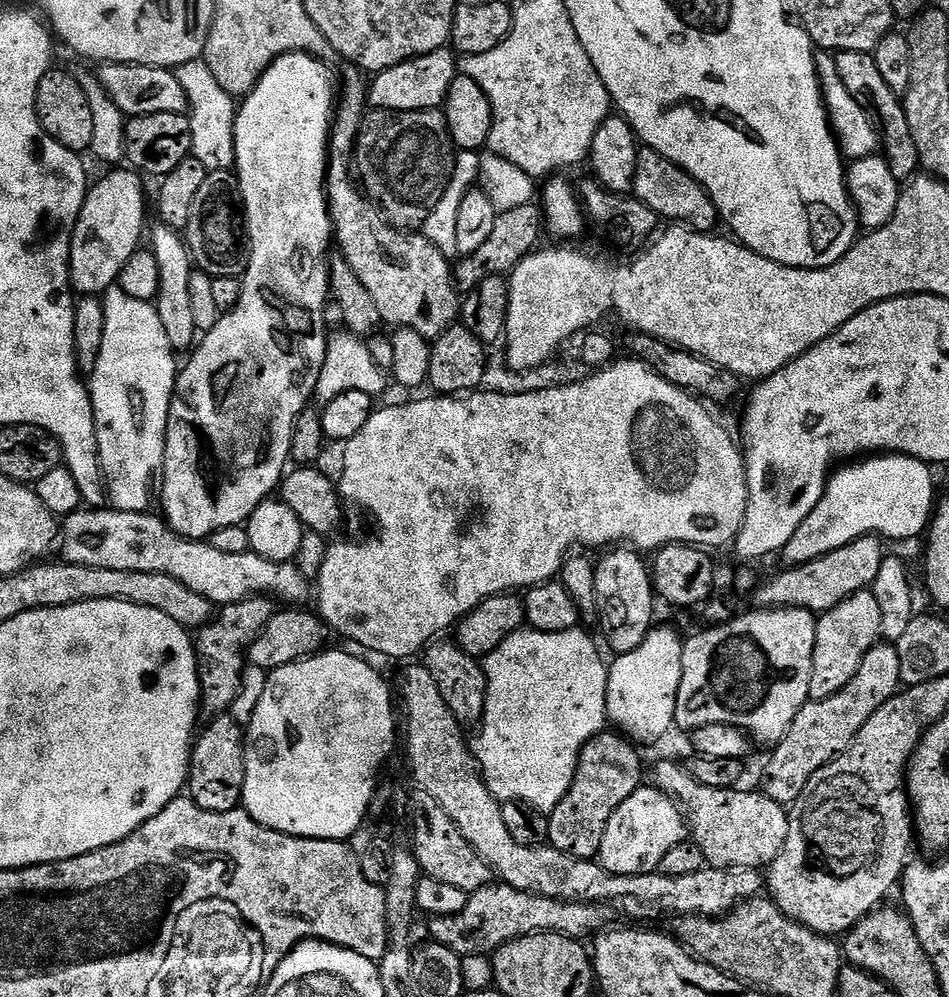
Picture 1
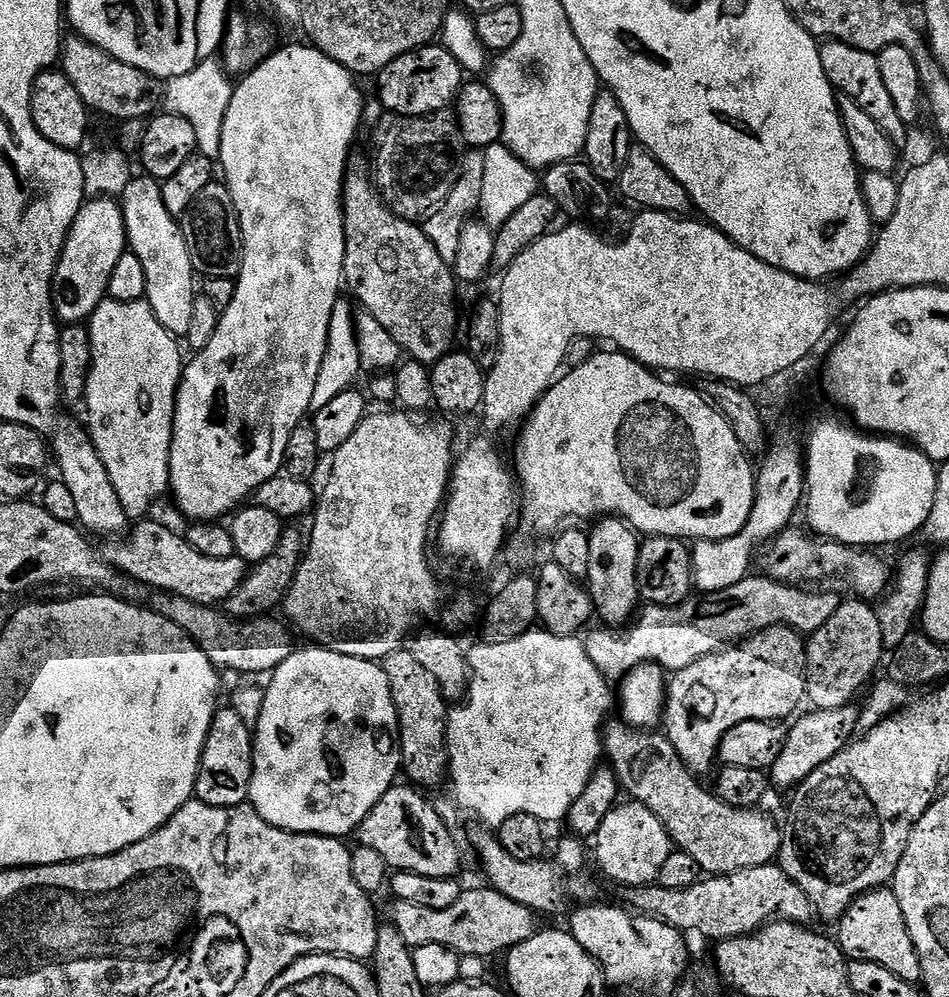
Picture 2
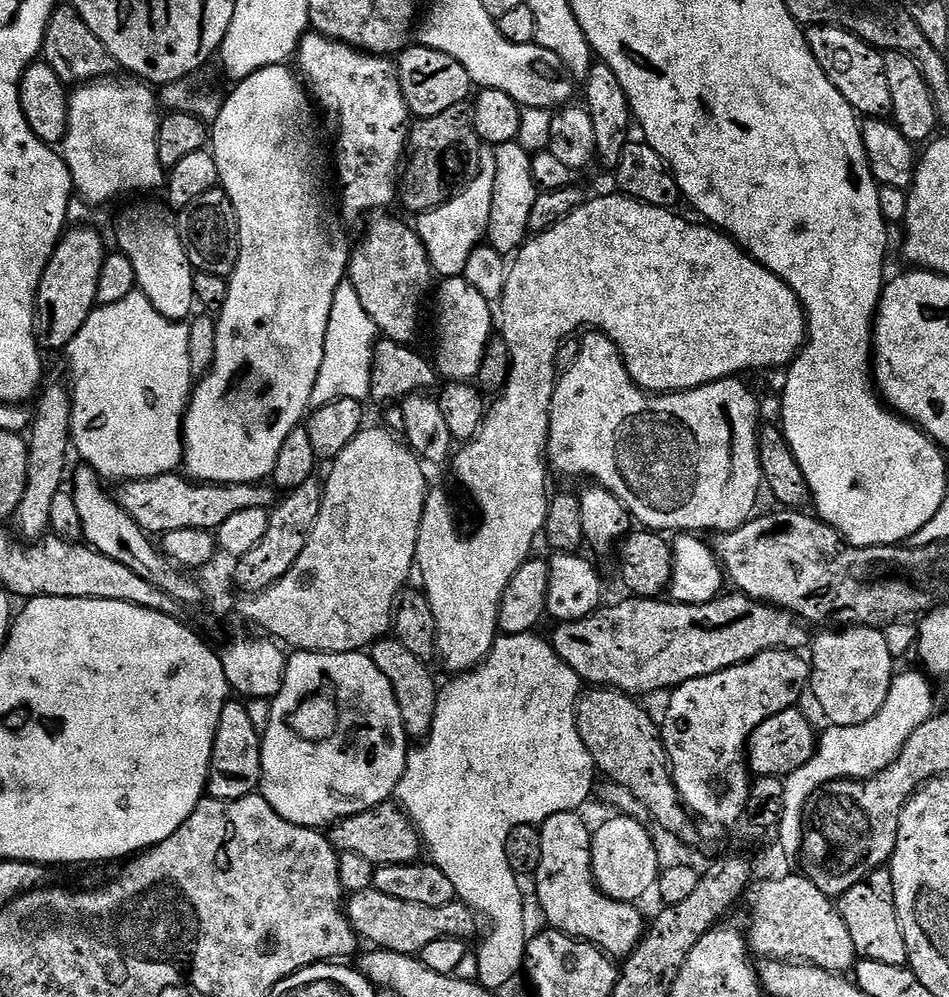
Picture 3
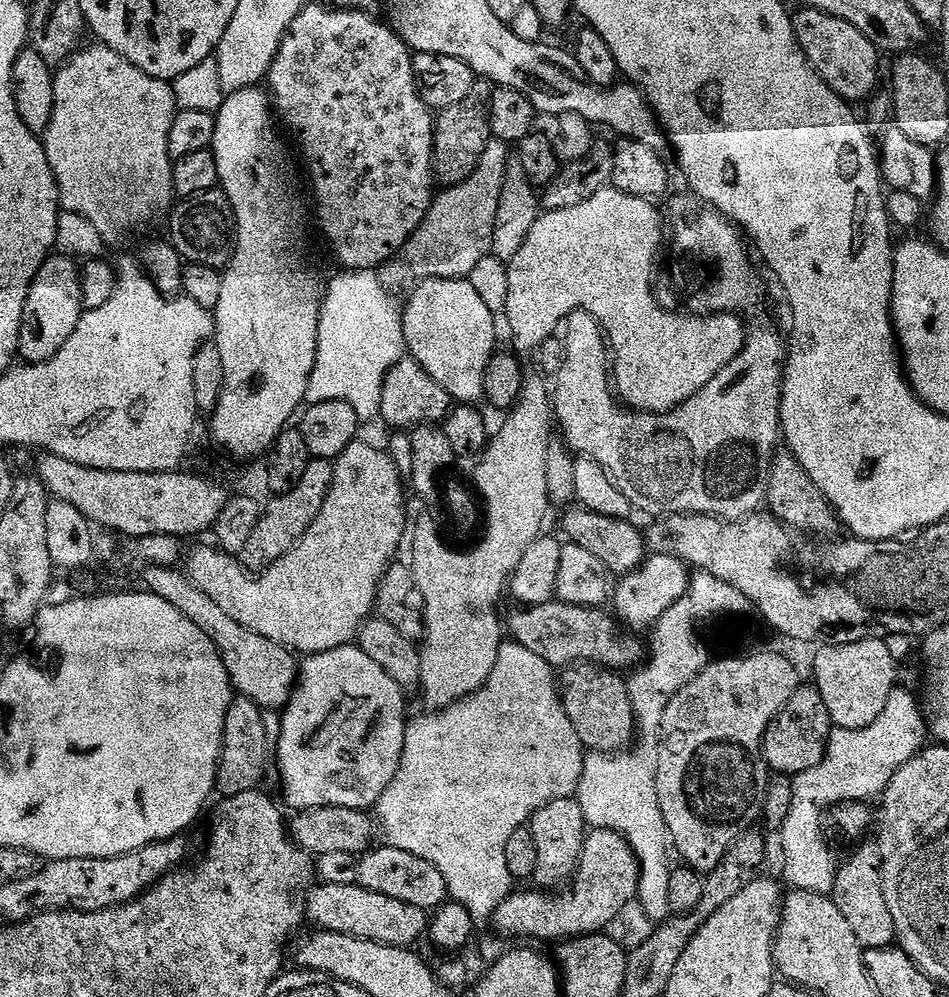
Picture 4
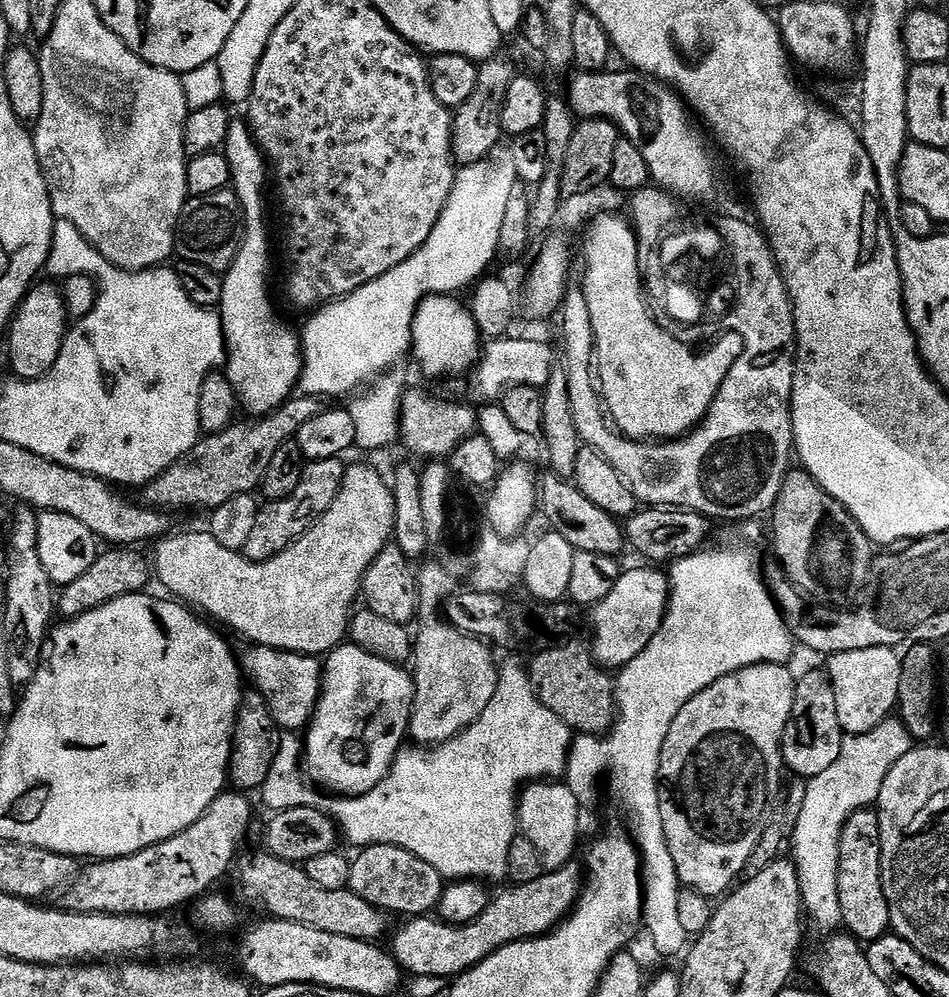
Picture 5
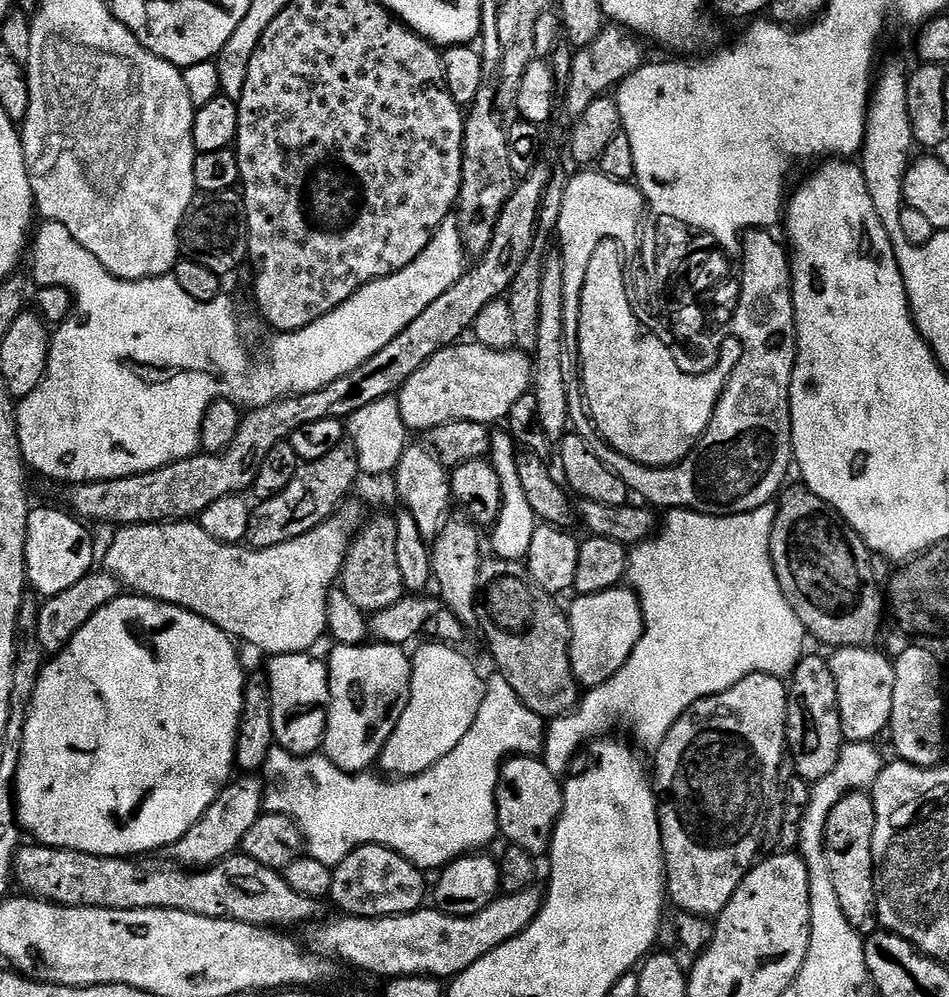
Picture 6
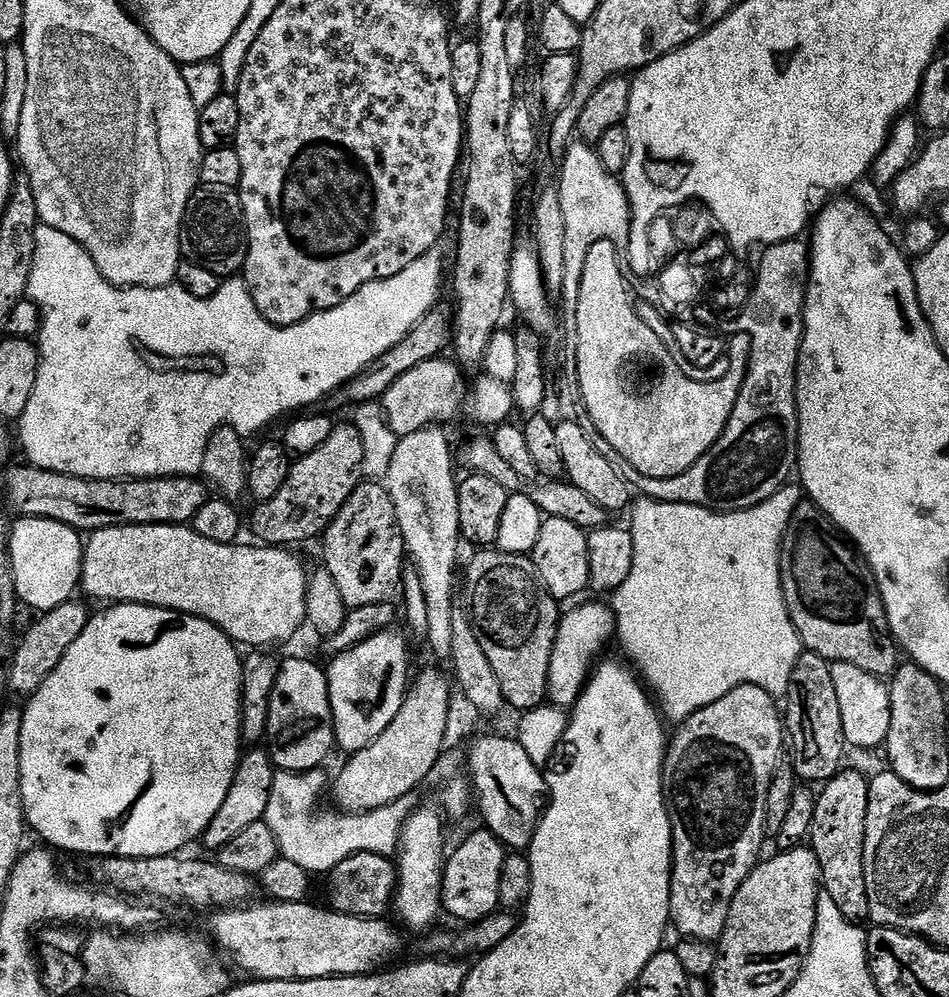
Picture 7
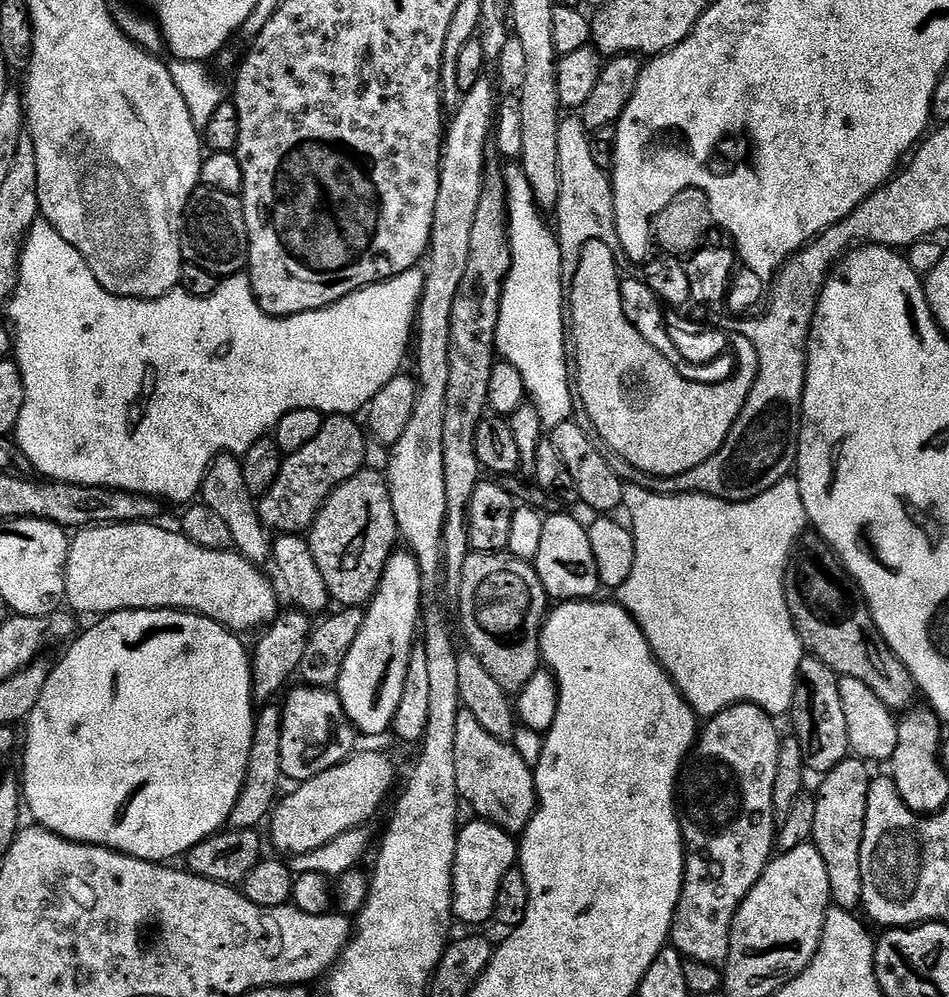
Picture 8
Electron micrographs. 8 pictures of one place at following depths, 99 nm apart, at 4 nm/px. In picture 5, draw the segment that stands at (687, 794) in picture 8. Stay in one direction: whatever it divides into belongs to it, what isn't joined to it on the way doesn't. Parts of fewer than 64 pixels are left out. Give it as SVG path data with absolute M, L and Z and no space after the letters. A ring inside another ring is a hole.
M784 664L746 666L734 674L726 674L722 678L718 678L716 682L706 686L698 694L694 694L694 698L690 698L690 702L686 702L686 706L682 706L682 710L678 710L678 718L674 718L674 722L670 722L670 734L666 734L666 742L662 742L662 754L660 755L660 813L668 849L674 858L678 878L685 889L709 898L720 898L741 879L742 873L747 869L750 858L766 827L764 811L768 808L768 771L776 772L782 768L784 727L788 725L788 719L794 710L796 681L797 677L792 676L791 670Z

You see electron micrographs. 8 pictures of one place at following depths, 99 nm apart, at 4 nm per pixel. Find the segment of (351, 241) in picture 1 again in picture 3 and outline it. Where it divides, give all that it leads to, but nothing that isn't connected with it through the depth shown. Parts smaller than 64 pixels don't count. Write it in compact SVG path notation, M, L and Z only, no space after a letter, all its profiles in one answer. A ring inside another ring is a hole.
M388 216L385 220L380 220L364 237L360 240L360 245L353 247L348 261L348 271L346 273L348 282L355 288L364 310L371 316L381 335L396 343L409 345L413 343L413 338L418 330L420 322L420 312L422 310L422 298L426 292L431 291L430 282L434 277L434 269L426 246L422 238L417 234L415 227L411 223L403 224L400 220Z

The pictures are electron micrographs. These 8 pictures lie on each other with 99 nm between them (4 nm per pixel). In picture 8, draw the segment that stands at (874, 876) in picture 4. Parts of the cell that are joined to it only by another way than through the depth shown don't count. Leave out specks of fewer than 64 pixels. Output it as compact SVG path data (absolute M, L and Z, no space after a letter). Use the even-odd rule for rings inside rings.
M859 758L843 760L829 772L823 773L820 789L815 789L818 810L814 817L814 834L811 843L816 845L818 854L822 854L822 862L826 862L826 874L830 878L830 894L835 907L849 910L859 909L862 905L862 838L866 826L866 802L870 794L870 786L874 779L868 773L869 765Z

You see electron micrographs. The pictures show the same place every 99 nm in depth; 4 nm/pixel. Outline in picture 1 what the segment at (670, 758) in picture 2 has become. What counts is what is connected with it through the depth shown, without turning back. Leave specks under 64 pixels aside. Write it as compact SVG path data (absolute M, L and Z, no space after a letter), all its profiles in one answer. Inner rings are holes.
M660 760L653 768L650 768L650 780L654 787L675 800L682 809L690 839L702 850L705 865L729 870L733 868L764 870L774 862L774 858L778 858L778 854L782 850L782 842L786 842L788 813L785 805L774 802L770 797L765 796L763 791L740 792L741 790L737 790L735 787L711 788L700 785L691 771L684 772L683 768L672 760Z

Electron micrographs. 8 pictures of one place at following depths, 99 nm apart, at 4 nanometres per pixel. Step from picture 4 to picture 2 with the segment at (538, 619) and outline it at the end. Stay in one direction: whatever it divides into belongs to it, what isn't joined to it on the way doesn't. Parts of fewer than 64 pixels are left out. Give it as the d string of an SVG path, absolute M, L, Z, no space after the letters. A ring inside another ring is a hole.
M750 574L738 582L738 586L726 586L726 590L697 595L676 607L649 604L623 630L612 626L593 627L582 640L586 654L590 654L590 662L594 662L600 673L612 682L622 681L629 672L643 664L656 664L675 674L698 662L698 658L706 658L711 652L739 644L768 628L792 628L801 634L814 633L834 618L834 610L838 610L842 602L841 597L832 592L816 592L820 590L784 584L781 580L772 580L767 574L756 575Z

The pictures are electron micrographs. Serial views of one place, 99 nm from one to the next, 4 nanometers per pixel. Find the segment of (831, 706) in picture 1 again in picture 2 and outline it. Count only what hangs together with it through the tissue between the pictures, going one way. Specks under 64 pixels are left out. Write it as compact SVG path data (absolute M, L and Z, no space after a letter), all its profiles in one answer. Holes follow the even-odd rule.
M855 703L847 704L834 710L808 710L801 720L793 719L786 734L786 742L782 746L782 754L778 754L778 762L770 769L770 780L773 785L787 790L799 788L800 783L818 766L830 762L834 754L838 754L842 749L848 747L853 736L860 728L861 709ZM796 720L796 721L795 721ZM856 731L856 733L854 733ZM854 733L854 734L853 734Z

